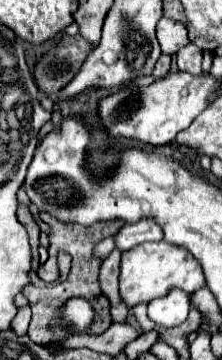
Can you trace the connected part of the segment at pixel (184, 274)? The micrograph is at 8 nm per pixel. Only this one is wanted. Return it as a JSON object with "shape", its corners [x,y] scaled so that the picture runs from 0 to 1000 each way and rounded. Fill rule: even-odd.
{"shape":[[[703,669],[703,675],[640,675],[550,703],[541,831],[577,858],[604,858],[631,842],[676,842],[703,825],[739,825],[775,803],[820,803],[856,819],[901,797],[919,797],[910,747],[838,692],[784,686],[748,669]]]}

